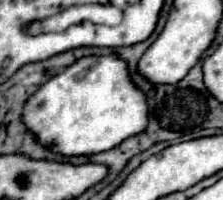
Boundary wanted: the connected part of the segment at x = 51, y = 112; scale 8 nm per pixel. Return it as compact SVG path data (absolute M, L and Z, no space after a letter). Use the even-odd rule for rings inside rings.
M117 55L83 57L63 73L51 77L25 101L25 129L53 153L93 155L109 151L127 137L145 131L147 103L145 95L133 85L127 63Z

